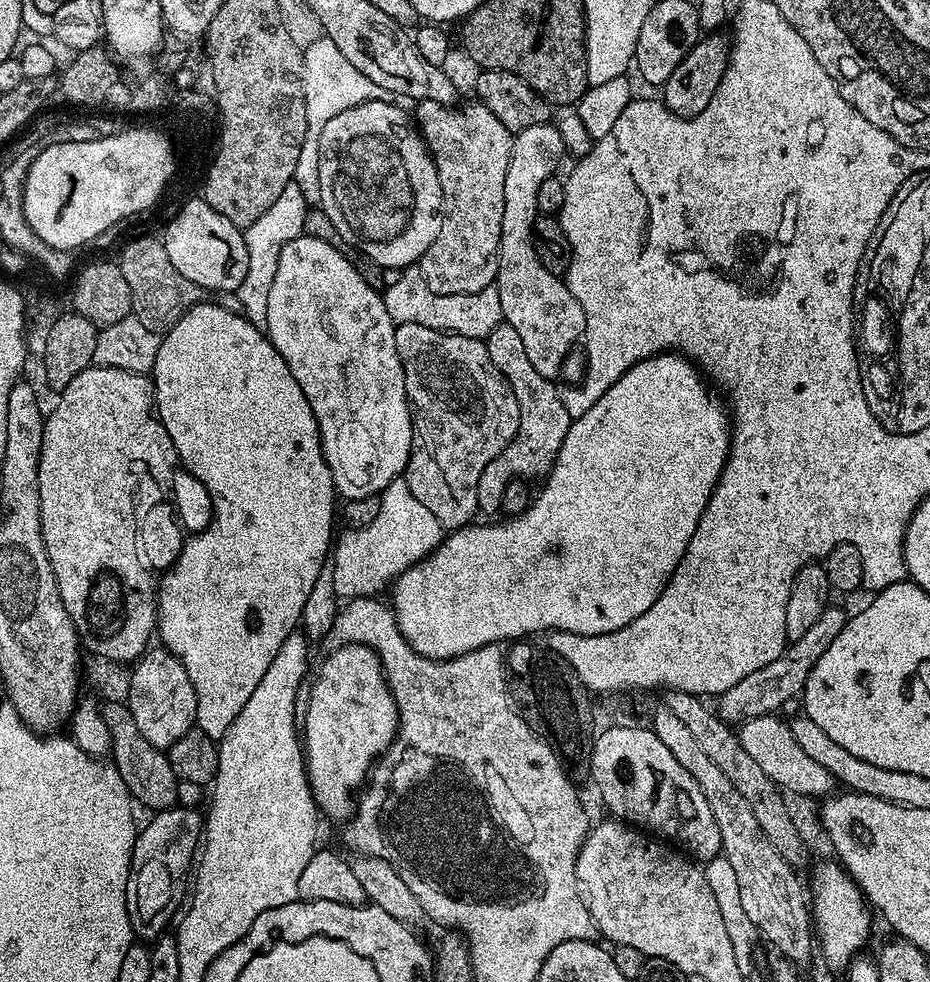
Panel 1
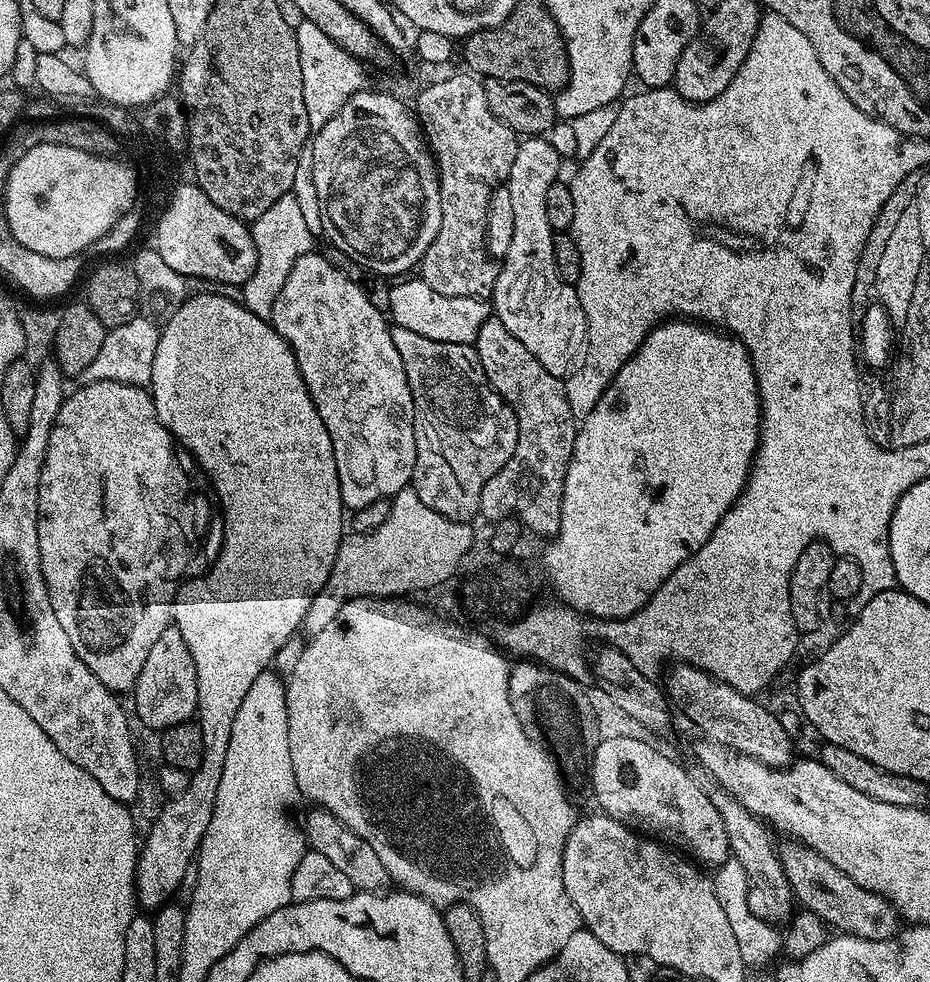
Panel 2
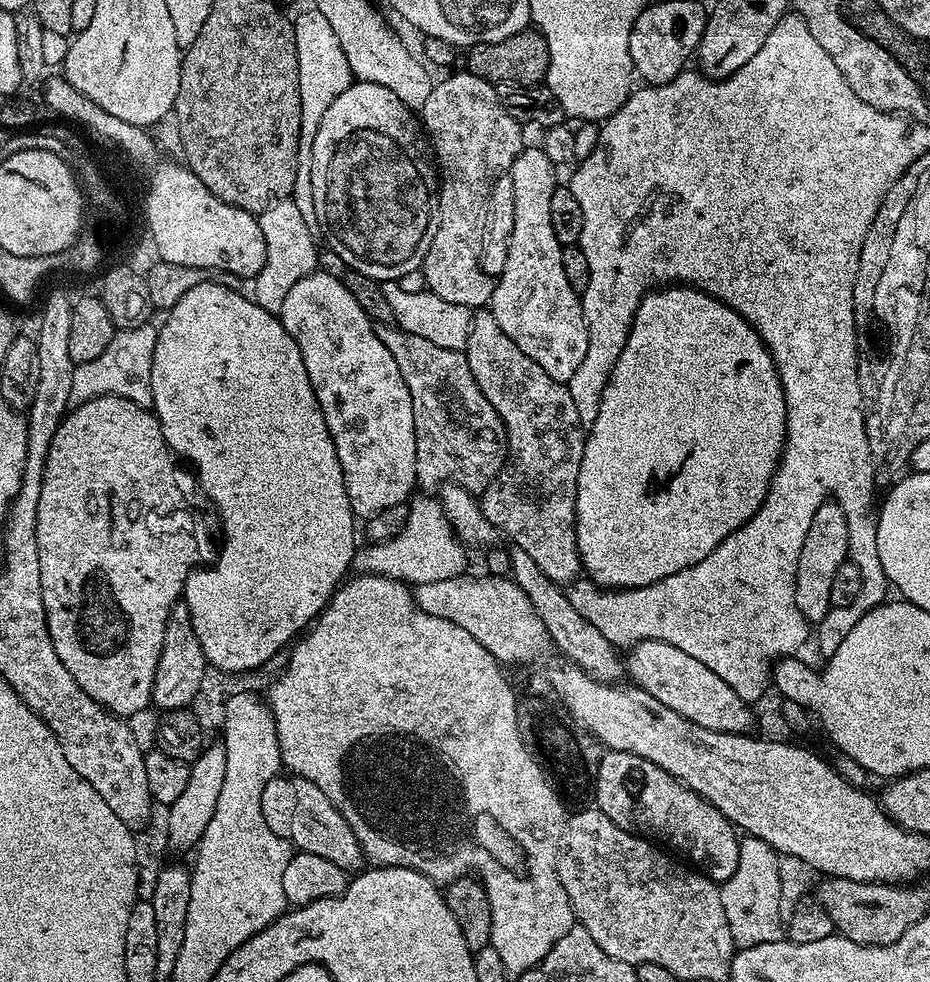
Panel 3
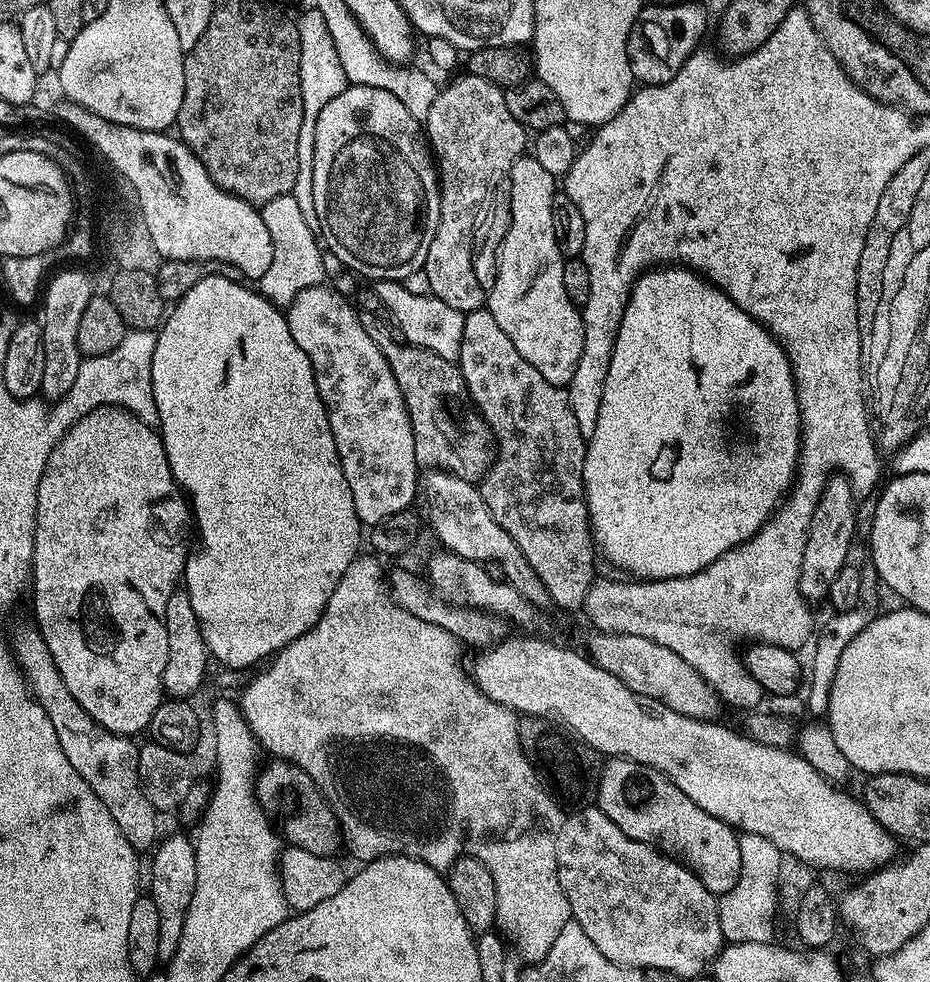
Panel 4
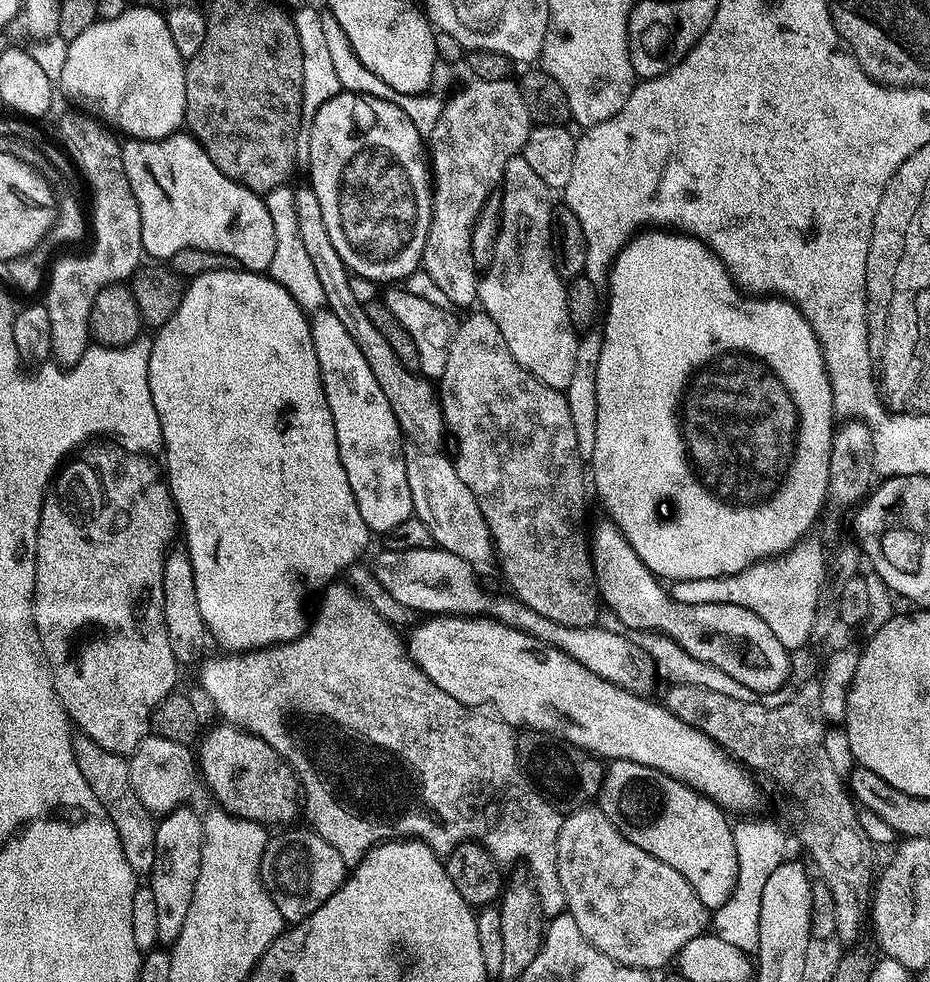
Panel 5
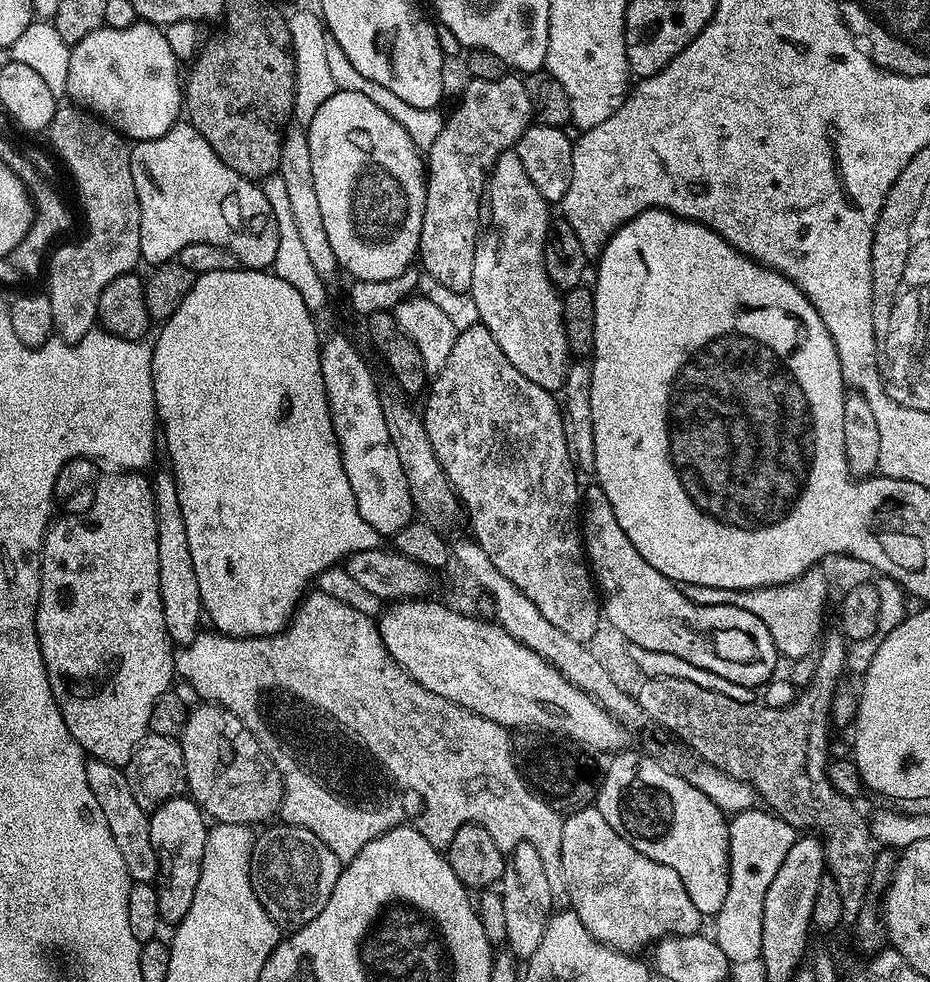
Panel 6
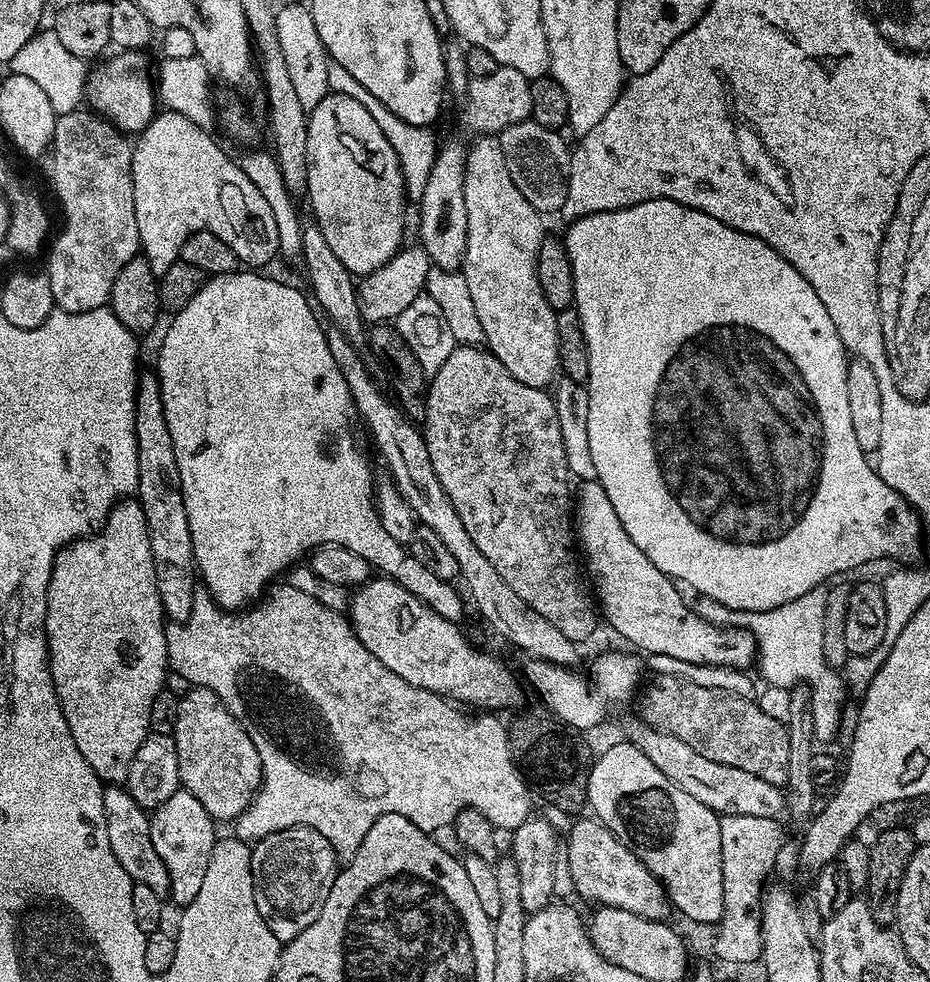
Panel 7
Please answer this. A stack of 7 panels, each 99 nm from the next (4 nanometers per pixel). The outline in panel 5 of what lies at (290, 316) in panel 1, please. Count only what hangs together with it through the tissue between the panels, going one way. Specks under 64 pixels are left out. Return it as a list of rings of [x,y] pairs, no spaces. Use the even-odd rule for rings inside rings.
[[[321,310],[311,317],[310,323],[314,354],[318,354],[320,377],[334,418],[334,434],[338,438],[338,454],[342,458],[342,470],[346,470],[346,482],[350,482],[350,490],[354,490],[358,514],[362,514],[362,522],[366,522],[369,533],[383,534],[414,515],[402,455],[406,447],[405,437],[398,426],[398,418],[394,418],[394,410],[390,410],[390,402],[386,402],[386,394],[382,394],[382,386],[378,386],[378,378],[374,378],[374,370],[370,370],[370,362],[366,362],[362,350],[358,350],[358,342],[346,334],[346,326],[338,322],[338,314]]]

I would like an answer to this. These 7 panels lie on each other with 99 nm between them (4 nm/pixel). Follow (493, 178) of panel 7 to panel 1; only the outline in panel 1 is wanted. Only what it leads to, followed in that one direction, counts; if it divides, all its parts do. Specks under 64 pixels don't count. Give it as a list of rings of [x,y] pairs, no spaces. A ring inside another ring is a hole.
[[[549,122],[542,126],[530,126],[526,130],[515,133],[512,138],[512,149],[510,150],[510,166],[506,166],[506,190],[504,191],[504,209],[502,210],[502,234],[500,235],[500,261],[498,262],[498,274],[496,275],[495,288],[498,290],[498,298],[502,302],[502,314],[504,320],[510,326],[514,326],[514,330],[518,330],[519,336],[522,338],[526,349],[526,355],[529,356],[534,370],[538,370],[538,374],[542,374],[542,378],[555,381],[556,375],[564,368],[564,359],[572,352],[572,347],[581,343],[584,335],[584,311],[582,306],[578,306],[578,298],[574,298],[574,294],[570,294],[567,283],[561,277],[556,276],[550,270],[546,270],[546,266],[542,266],[542,262],[536,253],[536,217],[538,215],[538,189],[541,188],[542,182],[546,182],[546,178],[550,178],[556,171],[556,167],[560,164],[560,159],[565,159],[564,143],[562,142],[562,134],[559,127],[555,123]]]

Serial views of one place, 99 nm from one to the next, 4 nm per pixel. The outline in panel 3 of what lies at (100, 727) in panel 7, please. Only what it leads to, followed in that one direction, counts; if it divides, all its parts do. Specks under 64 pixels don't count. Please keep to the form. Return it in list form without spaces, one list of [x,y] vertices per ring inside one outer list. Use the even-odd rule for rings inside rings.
[[[99,396],[93,400],[88,400],[85,404],[75,405],[58,426],[58,430],[54,434],[54,442],[50,442],[50,450],[46,454],[46,466],[44,467],[44,477],[42,478],[42,494],[38,498],[38,514],[36,515],[36,541],[38,542],[38,566],[42,570],[42,606],[46,606],[46,622],[50,630],[50,638],[54,642],[54,650],[58,650],[58,658],[62,658],[62,666],[66,666],[66,670],[70,670],[70,674],[74,674],[74,682],[78,682],[78,686],[82,686],[82,690],[86,690],[86,694],[90,694],[90,698],[94,698],[94,702],[98,702],[106,711],[121,718],[133,718],[132,716],[136,716],[139,712],[144,712],[147,708],[150,708],[154,674],[158,666],[158,658],[162,654],[162,642],[166,634],[166,622],[168,621],[170,610],[183,597],[184,587],[190,573],[196,571],[201,566],[211,565],[218,555],[217,541],[214,542],[208,537],[208,520],[204,517],[203,512],[206,500],[202,495],[202,489],[197,477],[189,469],[188,473],[183,466],[185,467],[178,459],[176,453],[168,447],[166,438],[160,429],[160,421],[156,419],[155,415],[148,408],[138,406],[133,400],[127,400],[121,396]]]

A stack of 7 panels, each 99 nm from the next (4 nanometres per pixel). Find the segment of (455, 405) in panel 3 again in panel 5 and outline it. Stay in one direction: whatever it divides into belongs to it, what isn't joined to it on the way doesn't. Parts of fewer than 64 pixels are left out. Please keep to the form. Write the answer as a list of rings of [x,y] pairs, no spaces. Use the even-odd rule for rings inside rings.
[[[311,186],[295,189],[294,210],[298,214],[298,234],[302,234],[302,246],[310,257],[310,262],[318,274],[318,283],[322,286],[324,303],[327,311],[338,314],[338,322],[346,326],[346,334],[358,342],[358,350],[362,350],[366,362],[370,362],[370,370],[374,370],[374,378],[378,378],[378,386],[382,386],[382,394],[386,394],[386,402],[390,402],[390,410],[394,410],[394,418],[398,418],[401,433],[413,445],[436,446],[446,436],[444,415],[440,409],[440,398],[433,381],[416,370],[409,370],[405,364],[390,350],[390,342],[370,326],[370,318],[366,318],[366,310],[358,298],[350,290],[353,277],[348,267],[338,258],[338,250],[334,250],[334,242],[330,242],[330,233],[326,230],[326,222],[322,219],[322,205]]]

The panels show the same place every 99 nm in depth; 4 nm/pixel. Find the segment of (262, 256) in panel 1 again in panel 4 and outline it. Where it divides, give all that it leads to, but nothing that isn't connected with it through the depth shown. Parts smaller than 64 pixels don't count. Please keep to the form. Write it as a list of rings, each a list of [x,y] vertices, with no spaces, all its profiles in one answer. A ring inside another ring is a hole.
[[[291,194],[266,202],[260,208],[260,217],[262,222],[266,222],[266,230],[270,230],[270,238],[274,242],[274,262],[270,262],[270,270],[266,270],[264,277],[258,281],[258,291],[271,304],[284,310],[294,302],[294,298],[298,298],[298,294],[302,294],[302,290],[310,290],[325,283],[325,253],[317,233],[306,226],[302,209]]]

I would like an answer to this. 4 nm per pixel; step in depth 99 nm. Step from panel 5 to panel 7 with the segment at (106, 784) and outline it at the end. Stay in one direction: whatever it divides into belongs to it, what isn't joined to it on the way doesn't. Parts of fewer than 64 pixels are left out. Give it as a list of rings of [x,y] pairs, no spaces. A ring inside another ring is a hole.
[[[108,786],[104,789],[102,806],[106,810],[106,835],[110,837],[110,850],[114,850],[114,858],[118,858],[122,870],[130,874],[133,884],[147,886],[161,898],[168,896],[170,876],[166,874],[166,866],[162,858],[158,858],[158,850],[154,850],[154,841],[150,839],[150,816],[124,786]]]

